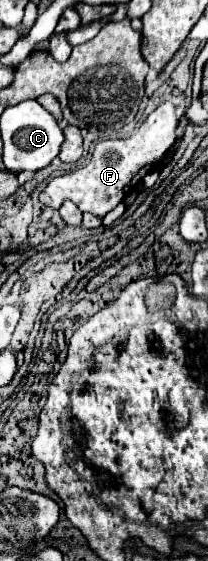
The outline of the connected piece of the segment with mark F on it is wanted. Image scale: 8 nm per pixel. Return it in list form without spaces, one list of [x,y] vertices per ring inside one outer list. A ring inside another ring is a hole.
[[[171,101],[161,103],[137,129],[127,139],[107,139],[99,141],[95,145],[95,151],[91,155],[91,161],[85,167],[79,167],[77,171],[53,177],[47,187],[41,191],[39,199],[43,205],[59,209],[65,199],[71,199],[81,211],[89,211],[93,215],[103,217],[107,211],[111,211],[131,187],[135,187],[153,167],[159,163],[159,159],[167,153],[167,149],[175,143],[177,139],[177,125],[179,125],[179,115],[177,107]]]

